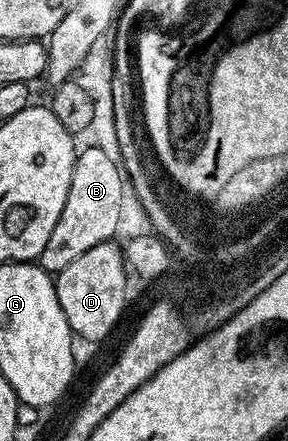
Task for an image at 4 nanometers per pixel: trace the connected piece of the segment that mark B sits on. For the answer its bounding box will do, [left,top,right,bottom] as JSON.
[37,145,124,275]

